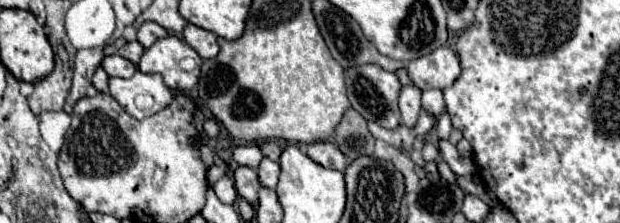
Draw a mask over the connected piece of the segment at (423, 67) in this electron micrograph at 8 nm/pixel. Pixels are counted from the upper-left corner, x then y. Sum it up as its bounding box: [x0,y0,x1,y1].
[406,46,460,90]

